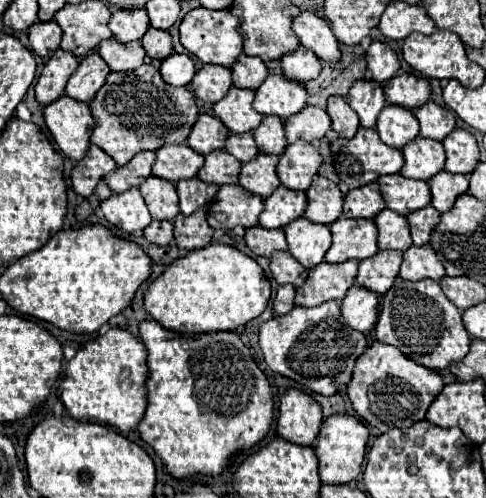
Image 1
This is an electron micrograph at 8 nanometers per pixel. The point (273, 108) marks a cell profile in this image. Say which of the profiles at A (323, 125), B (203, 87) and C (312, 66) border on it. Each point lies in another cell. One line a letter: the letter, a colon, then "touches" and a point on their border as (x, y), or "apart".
A: touches (295, 112)
B: apart
C: touches (292, 80)

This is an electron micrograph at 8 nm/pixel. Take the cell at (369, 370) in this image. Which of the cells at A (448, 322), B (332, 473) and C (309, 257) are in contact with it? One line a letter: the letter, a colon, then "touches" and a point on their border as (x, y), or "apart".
A: touches (405, 356)
B: touches (362, 421)
C: apart

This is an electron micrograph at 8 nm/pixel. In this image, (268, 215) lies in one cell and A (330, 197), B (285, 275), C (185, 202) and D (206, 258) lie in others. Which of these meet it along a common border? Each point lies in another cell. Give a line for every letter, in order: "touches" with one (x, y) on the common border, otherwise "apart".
A: touches (307, 203)
B: apart
C: apart
D: apart

